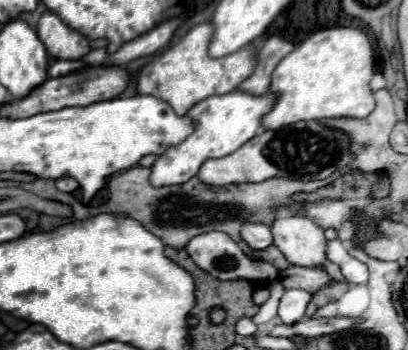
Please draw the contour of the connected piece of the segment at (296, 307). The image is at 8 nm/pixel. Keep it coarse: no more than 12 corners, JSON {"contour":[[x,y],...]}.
{"contour":[[286,290],[278,306],[282,324],[302,320],[312,294]]}

